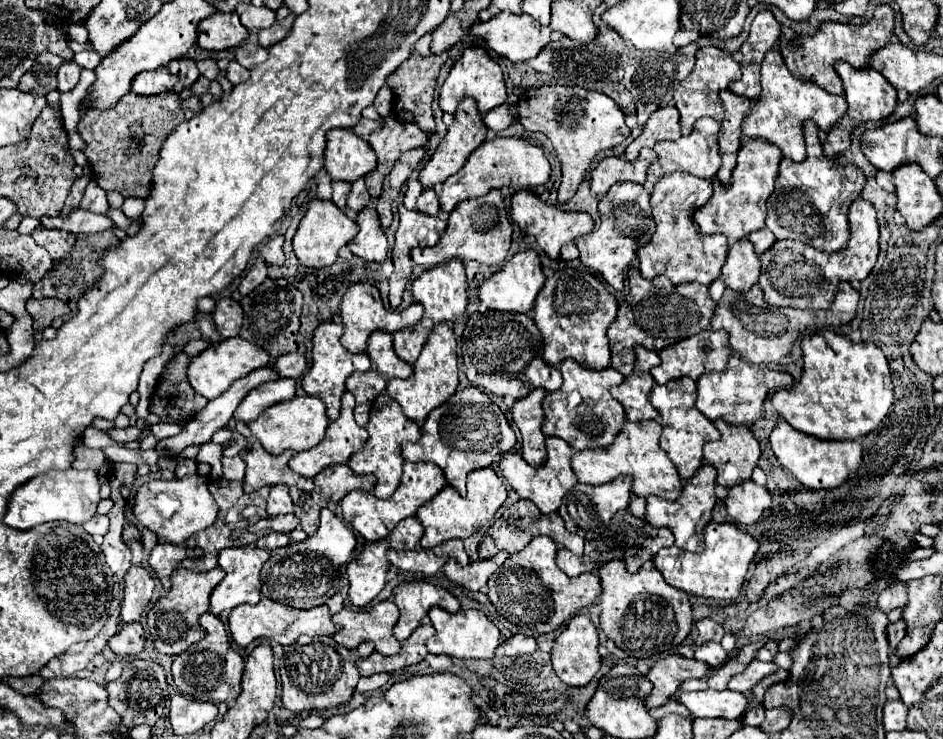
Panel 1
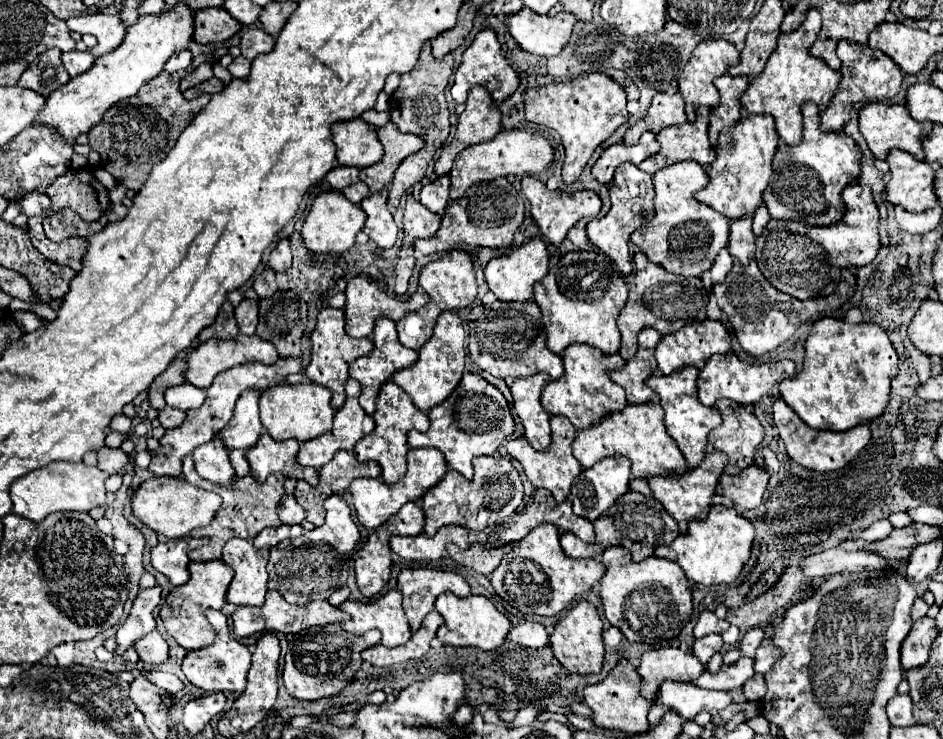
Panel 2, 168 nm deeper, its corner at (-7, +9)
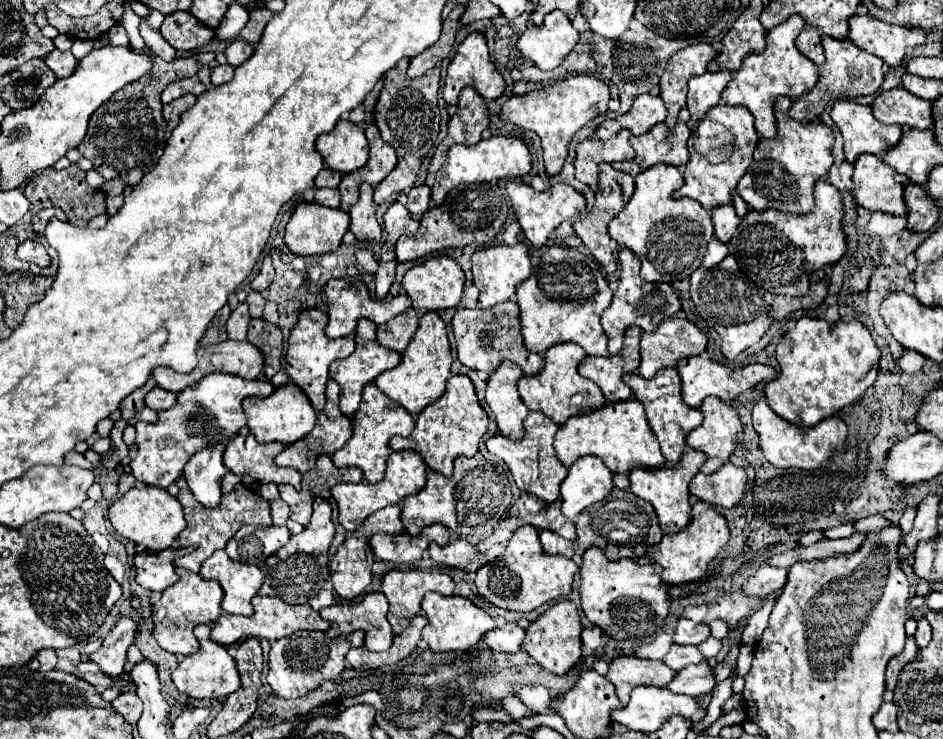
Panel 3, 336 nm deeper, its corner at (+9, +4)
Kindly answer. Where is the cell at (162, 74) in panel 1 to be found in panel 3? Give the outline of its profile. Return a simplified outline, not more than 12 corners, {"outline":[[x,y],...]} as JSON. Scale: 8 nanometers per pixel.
{"outline":[[140,23],[140,35],[146,45],[164,61],[174,61],[174,47],[150,29]]}

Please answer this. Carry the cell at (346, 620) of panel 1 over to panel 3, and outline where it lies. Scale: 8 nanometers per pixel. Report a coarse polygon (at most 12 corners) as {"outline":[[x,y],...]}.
{"outline":[[384,593],[320,611],[338,635],[362,629],[368,651],[386,651],[394,633]]}

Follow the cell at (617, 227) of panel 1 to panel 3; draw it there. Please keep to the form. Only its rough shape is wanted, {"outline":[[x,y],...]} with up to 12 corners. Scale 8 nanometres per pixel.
{"outline":[[600,165],[596,203],[576,237],[608,275],[616,271],[608,223],[634,193],[634,177]]}

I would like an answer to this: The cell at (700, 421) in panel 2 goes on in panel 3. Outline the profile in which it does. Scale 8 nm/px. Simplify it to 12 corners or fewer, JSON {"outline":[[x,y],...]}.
{"outline":[[676,369],[622,379],[644,405],[662,455],[680,461],[702,413],[680,395]]}

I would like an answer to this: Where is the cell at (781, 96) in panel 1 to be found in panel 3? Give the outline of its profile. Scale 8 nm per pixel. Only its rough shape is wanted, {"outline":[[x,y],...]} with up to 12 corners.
{"outline":[[800,15],[768,31],[722,91],[776,137],[774,103],[812,91],[820,69],[796,49]]}

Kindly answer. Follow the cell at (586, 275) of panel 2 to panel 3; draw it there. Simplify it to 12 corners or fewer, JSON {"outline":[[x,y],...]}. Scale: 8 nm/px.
{"outline":[[552,245],[516,291],[524,345],[608,355],[612,291]]}

